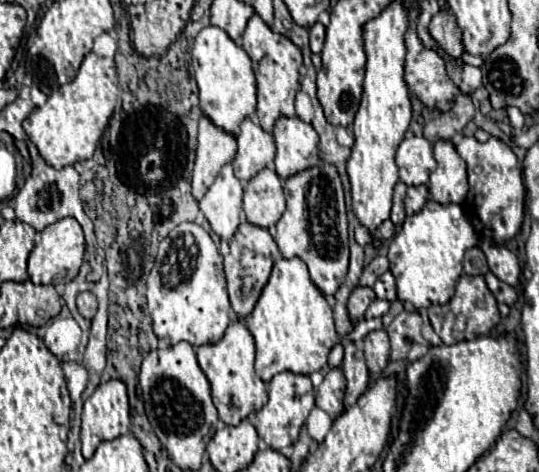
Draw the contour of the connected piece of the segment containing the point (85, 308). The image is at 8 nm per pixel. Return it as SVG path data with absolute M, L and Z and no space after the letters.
M89 291L79 293L79 297L77 297L77 309L79 309L79 313L85 319L91 319L95 315L95 311L97 311L97 297L93 293L89 293Z

